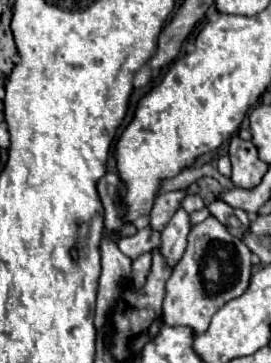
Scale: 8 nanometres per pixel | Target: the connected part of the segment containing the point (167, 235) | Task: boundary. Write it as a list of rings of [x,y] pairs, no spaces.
[[[177,209],[177,213],[171,217],[169,225],[161,233],[161,247],[159,247],[159,251],[165,257],[165,261],[169,263],[169,267],[175,267],[179,263],[181,255],[185,253],[189,229],[191,229],[189,215],[183,209]]]

